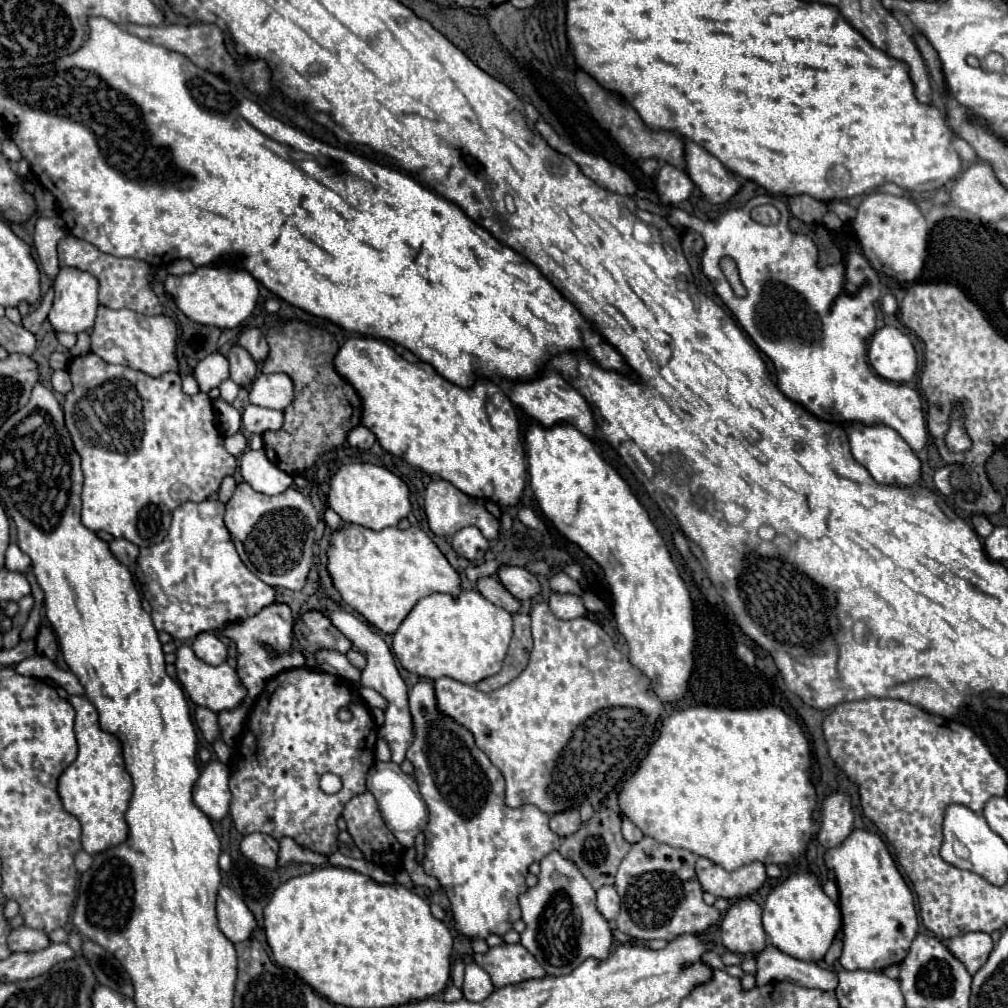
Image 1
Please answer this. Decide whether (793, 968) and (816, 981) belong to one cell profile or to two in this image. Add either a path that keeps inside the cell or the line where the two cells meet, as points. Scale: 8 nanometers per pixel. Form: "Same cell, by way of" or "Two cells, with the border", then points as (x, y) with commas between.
Same cell, by way of (801, 976), (814, 982)

